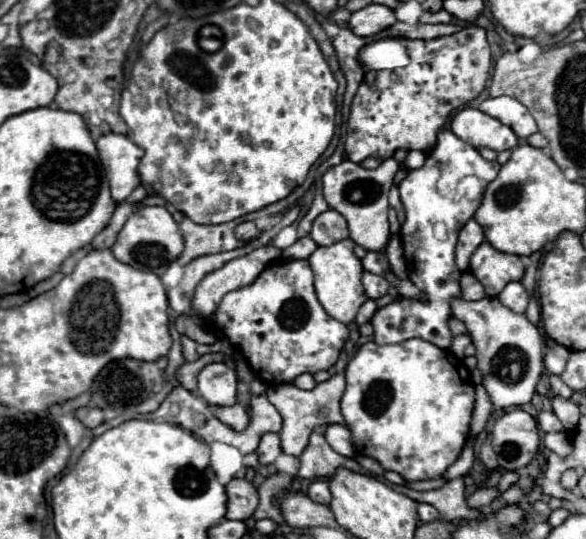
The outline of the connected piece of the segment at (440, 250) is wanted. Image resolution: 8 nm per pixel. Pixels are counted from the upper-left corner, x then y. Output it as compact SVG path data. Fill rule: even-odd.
M450 129L438 133L436 147L426 155L420 169L412 169L400 181L400 201L406 219L402 223L402 245L408 267L408 279L426 293L428 301L398 299L376 311L372 317L374 341L378 345L402 343L406 339L424 339L440 349L450 349L452 333L448 329L450 299L460 297L460 271L454 263L454 249L460 229L472 219L482 203L482 195L500 171L498 161L486 161L478 149L458 139Z

